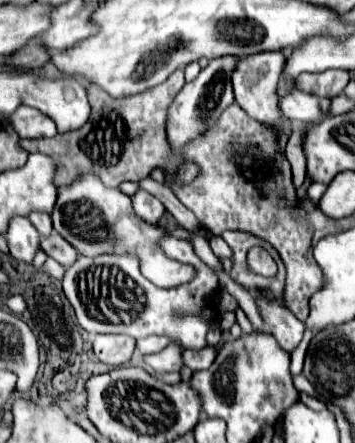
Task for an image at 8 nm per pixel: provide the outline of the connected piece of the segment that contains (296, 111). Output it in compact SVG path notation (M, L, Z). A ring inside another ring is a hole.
M283 77L281 83L285 87L289 87L289 95L285 95L279 105L281 111L293 119L293 121L303 121L303 123L319 123L325 117L329 117L329 109L331 109L331 101L327 101L327 97L315 97L311 93L303 93L303 91L293 91L293 79L291 77Z

